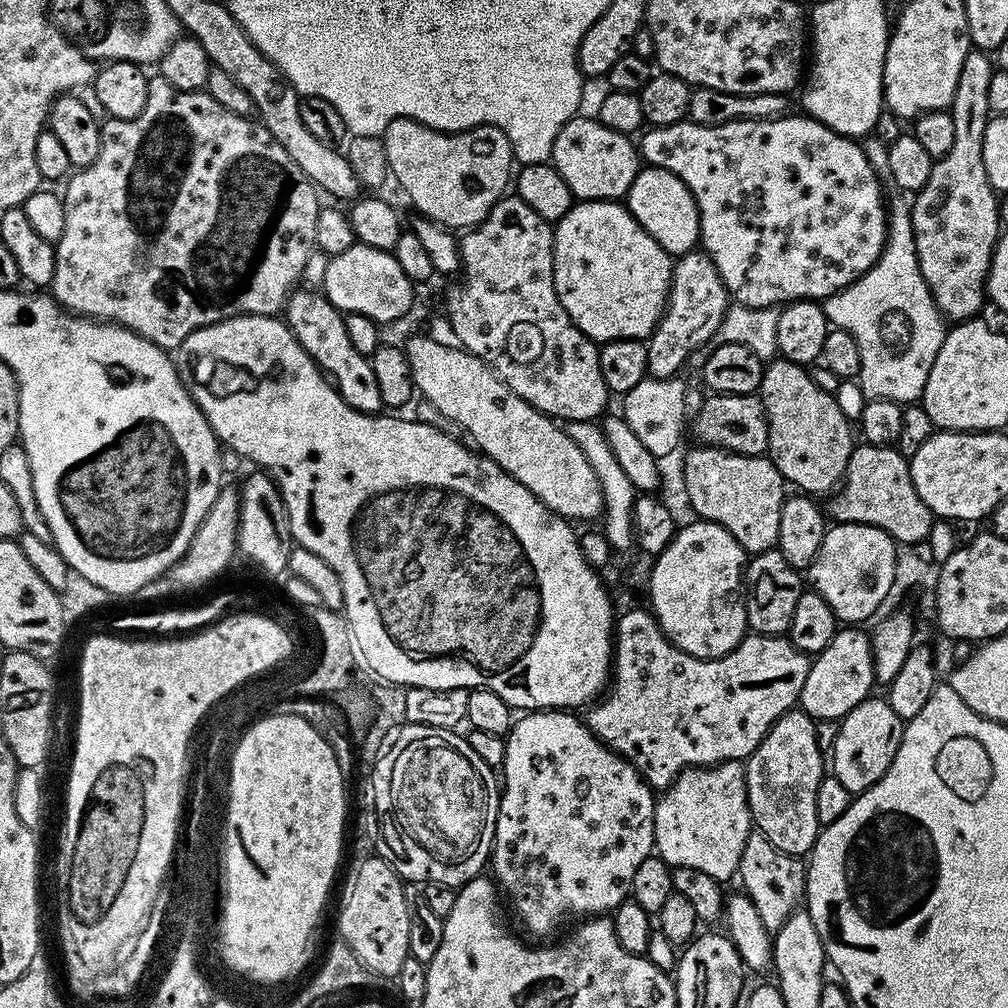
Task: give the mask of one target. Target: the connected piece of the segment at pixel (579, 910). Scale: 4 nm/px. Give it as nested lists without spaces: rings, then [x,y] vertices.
[[[532,710],[521,716],[504,742],[506,758],[490,872],[492,868],[495,883],[508,895],[517,918],[534,935],[544,936],[571,916],[596,918],[629,899],[634,873],[654,852],[657,797],[635,766],[603,744],[579,715],[568,710]]]

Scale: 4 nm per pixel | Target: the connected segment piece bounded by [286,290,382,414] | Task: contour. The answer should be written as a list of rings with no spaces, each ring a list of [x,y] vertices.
[[[296,290],[288,297],[286,305],[286,323],[296,335],[296,340],[304,351],[320,365],[321,369],[334,381],[334,387],[340,393],[340,397],[352,408],[357,408],[360,412],[376,414],[381,411],[380,394],[378,392],[378,381],[374,379],[374,370],[369,357],[360,356],[358,350],[350,343],[350,337],[346,334],[345,313],[337,309],[327,297],[319,291]]]

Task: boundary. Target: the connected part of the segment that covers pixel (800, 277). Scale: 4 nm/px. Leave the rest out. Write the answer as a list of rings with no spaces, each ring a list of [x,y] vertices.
[[[781,114],[767,120],[731,120],[718,126],[693,124],[691,120],[685,118],[679,124],[667,124],[661,128],[649,127],[639,137],[641,140],[638,140],[638,151],[645,165],[670,170],[670,174],[682,178],[685,186],[692,191],[700,211],[700,239],[703,251],[707,252],[708,257],[714,262],[729,297],[735,303],[746,307],[775,308],[790,304],[794,300],[822,302],[828,296],[850,286],[862,274],[866,274],[866,270],[870,270],[870,266],[878,262],[888,237],[886,192],[876,177],[875,170],[870,166],[863,147],[853,137],[843,136],[830,130],[830,126],[818,122],[812,116],[788,115]]]

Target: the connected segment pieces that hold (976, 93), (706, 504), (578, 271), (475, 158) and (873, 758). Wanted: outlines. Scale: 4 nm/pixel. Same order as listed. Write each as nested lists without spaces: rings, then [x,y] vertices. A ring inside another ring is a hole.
[[[969,49],[948,109],[954,118],[954,143],[943,157],[933,163],[926,186],[915,193],[910,204],[922,278],[926,278],[926,286],[941,316],[952,322],[963,322],[981,315],[980,307],[986,304],[992,251],[1002,235],[998,193],[990,186],[982,162],[982,141],[992,114],[989,94],[993,71],[993,61],[985,51]]]
[[[695,446],[684,456],[684,492],[688,495],[688,504],[696,511],[695,515],[701,520],[709,520],[715,524],[720,524],[727,532],[729,532],[735,540],[741,544],[745,553],[755,554],[758,552],[770,552],[773,551],[778,545],[778,518],[782,518],[782,506],[786,499],[786,481],[783,476],[780,475],[771,460],[767,455],[762,456],[743,456],[737,452],[728,452],[724,448],[713,448],[711,446]]]
[[[576,202],[563,218],[555,221],[554,290],[574,326],[594,341],[647,341],[668,306],[673,263],[673,257],[642,230],[623,203]]]
[[[398,118],[382,133],[388,171],[400,183],[419,215],[449,230],[467,230],[483,222],[486,214],[509,191],[514,157],[500,128],[467,128],[464,132],[440,132],[417,120]]]
[[[869,698],[864,700],[854,710],[850,710],[844,715],[844,719],[839,721],[836,744],[830,751],[830,768],[846,786],[846,790],[853,794],[866,791],[894,762],[894,754],[900,745],[900,733],[902,731],[902,721],[898,714],[887,702],[887,699]]]

